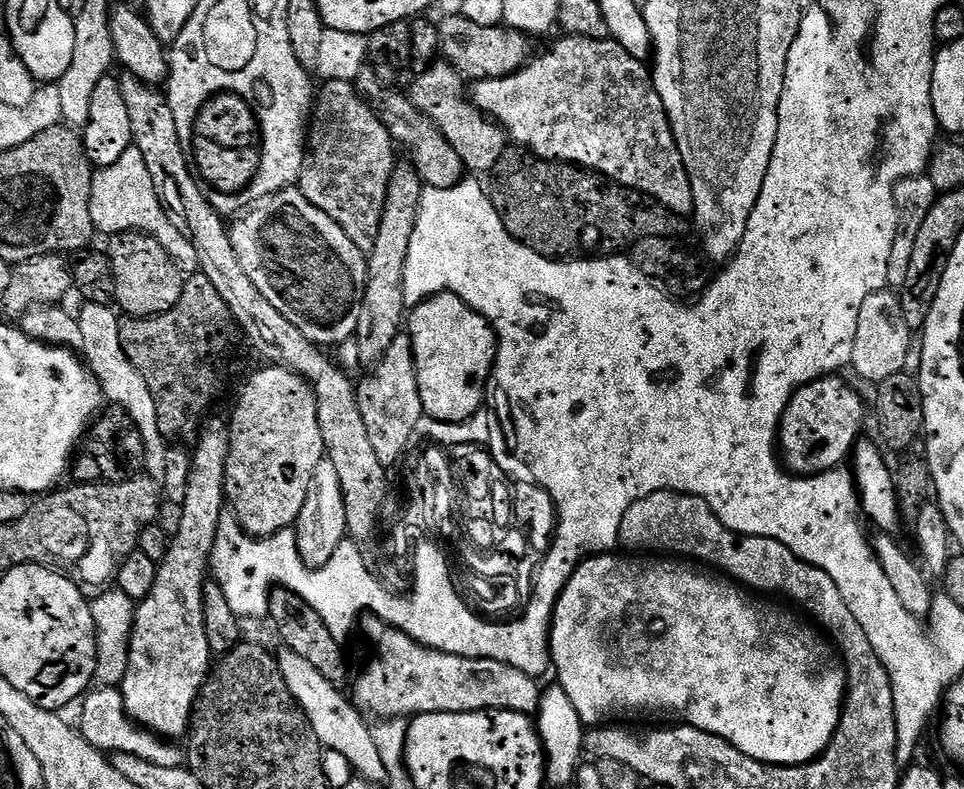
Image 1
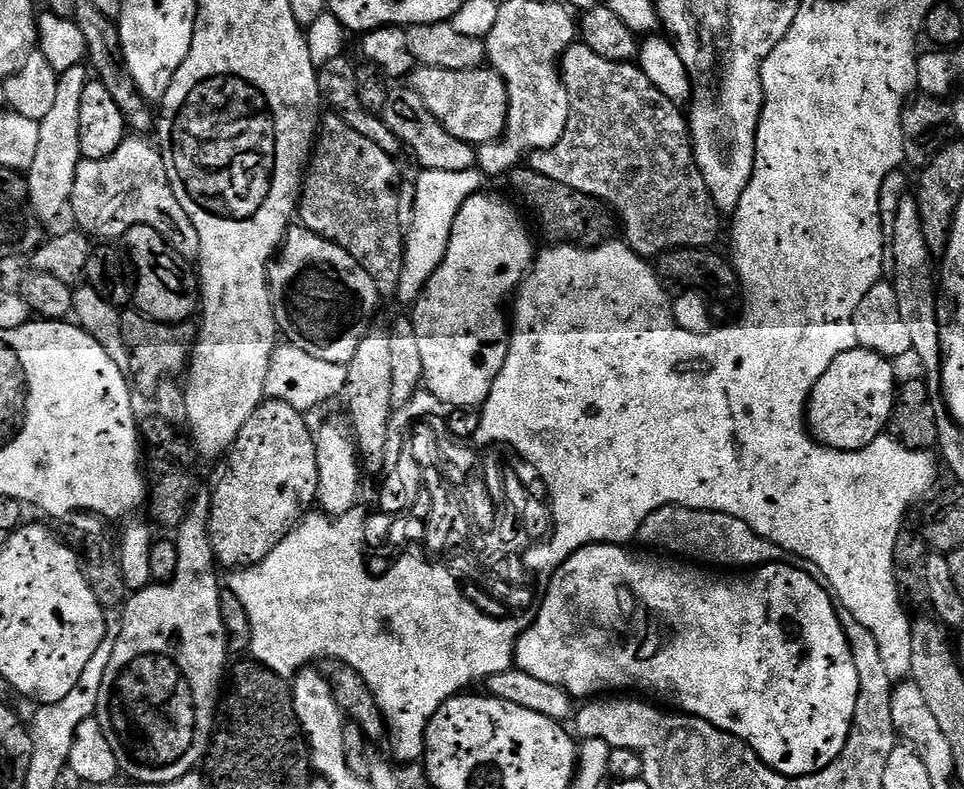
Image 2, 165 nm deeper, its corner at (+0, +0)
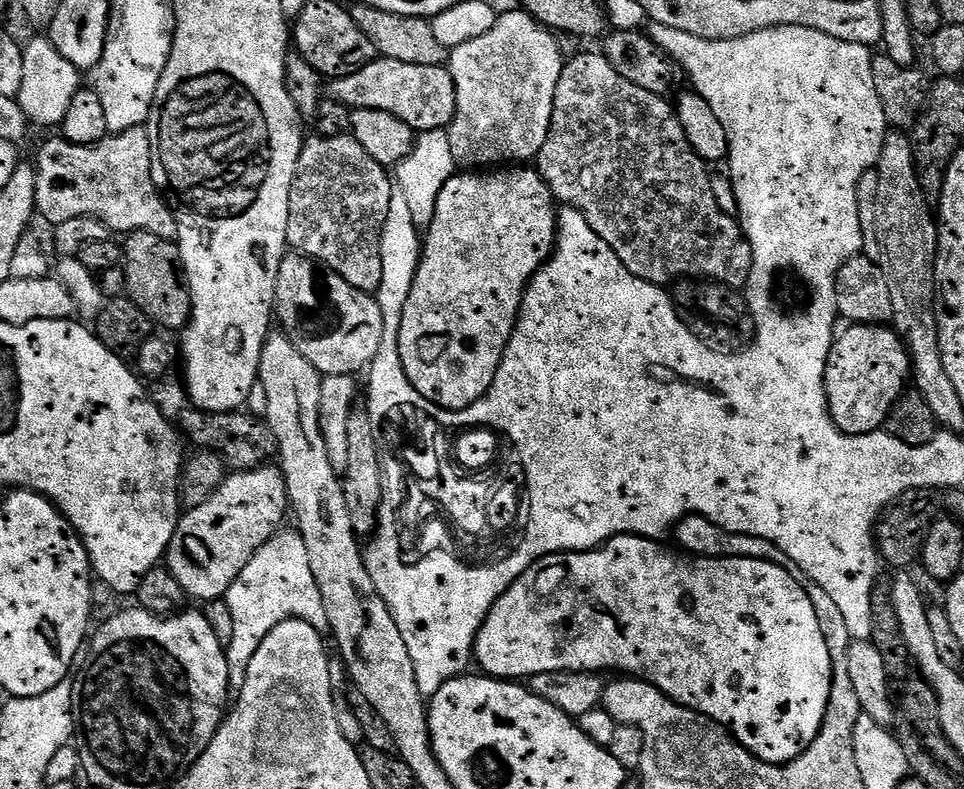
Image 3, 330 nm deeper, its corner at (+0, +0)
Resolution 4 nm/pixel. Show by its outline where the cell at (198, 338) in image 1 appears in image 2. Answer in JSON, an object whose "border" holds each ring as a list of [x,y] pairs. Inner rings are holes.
{"border":[[[135,310],[120,312],[121,338],[128,351],[127,375],[135,391],[146,398],[151,397],[156,385],[165,378],[175,377],[175,372],[183,373],[192,355],[194,328],[191,323],[163,324],[141,316]],[[192,327],[192,328],[191,328]],[[137,388],[137,389],[136,389]]]}

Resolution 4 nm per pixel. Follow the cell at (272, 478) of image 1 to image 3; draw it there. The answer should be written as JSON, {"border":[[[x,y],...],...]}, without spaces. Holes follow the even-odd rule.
{"border":[[[272,467],[233,471],[202,506],[187,509],[181,515],[180,527],[166,549],[166,567],[178,578],[185,597],[203,602],[227,597],[228,588],[250,558],[277,535],[284,515],[289,515],[290,501],[283,471]]]}

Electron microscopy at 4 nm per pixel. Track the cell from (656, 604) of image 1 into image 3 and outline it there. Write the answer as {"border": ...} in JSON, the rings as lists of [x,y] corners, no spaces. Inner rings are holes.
{"border":[[[616,536],[607,544],[586,552],[556,552],[553,556],[543,556],[541,560],[531,564],[496,599],[495,606],[490,610],[490,614],[485,618],[484,625],[476,636],[475,663],[477,665],[480,663],[484,667],[481,669],[487,675],[509,682],[520,682],[525,678],[554,670],[627,674],[629,677],[645,680],[647,684],[662,690],[662,694],[669,696],[675,704],[701,712],[703,716],[708,716],[724,725],[736,737],[739,744],[746,746],[757,758],[767,764],[786,764],[790,760],[797,760],[812,745],[824,724],[828,713],[834,671],[830,646],[818,622],[818,614],[814,610],[809,589],[807,587],[804,589],[783,568],[785,565],[775,560],[755,560],[737,556],[694,556],[681,554],[679,551],[671,552],[660,544],[663,543],[659,539],[646,536]]]}

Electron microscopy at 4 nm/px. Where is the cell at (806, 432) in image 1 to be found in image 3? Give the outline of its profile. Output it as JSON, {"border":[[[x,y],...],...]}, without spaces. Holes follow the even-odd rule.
{"border":[[[852,324],[843,332],[844,329],[833,339],[828,355],[828,370],[824,376],[828,408],[832,420],[847,436],[867,436],[870,432],[881,431],[887,425],[892,408],[905,395],[909,387],[907,384],[910,384],[910,377],[913,375],[912,358],[903,336],[891,327],[882,324]]]}

